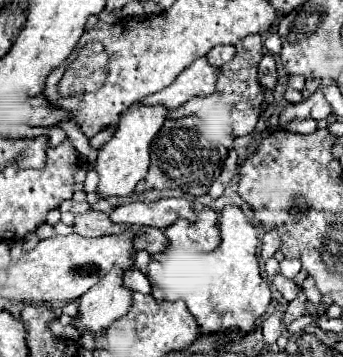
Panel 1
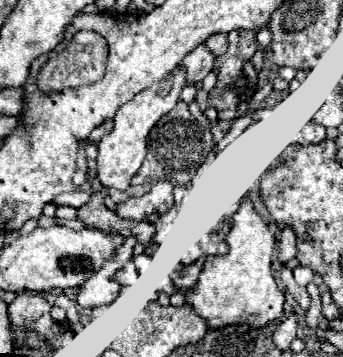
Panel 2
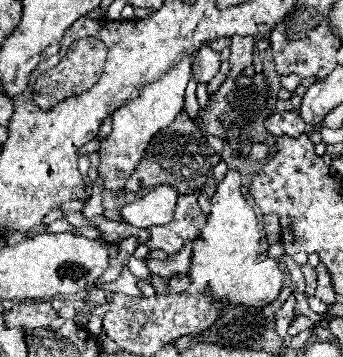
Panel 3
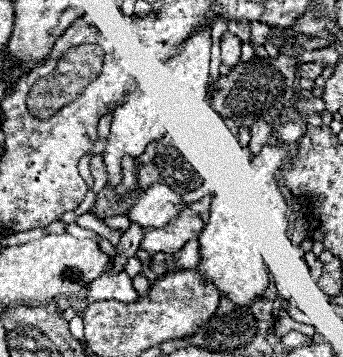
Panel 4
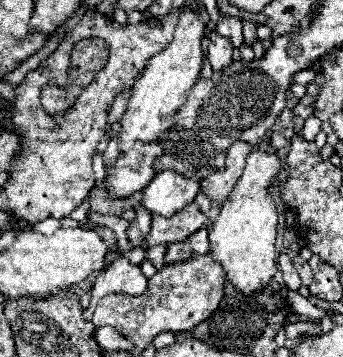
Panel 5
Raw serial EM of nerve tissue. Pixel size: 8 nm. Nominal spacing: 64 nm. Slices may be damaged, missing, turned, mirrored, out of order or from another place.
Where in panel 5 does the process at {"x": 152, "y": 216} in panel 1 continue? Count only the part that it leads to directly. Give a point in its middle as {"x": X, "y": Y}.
{"x": 170, "y": 192}

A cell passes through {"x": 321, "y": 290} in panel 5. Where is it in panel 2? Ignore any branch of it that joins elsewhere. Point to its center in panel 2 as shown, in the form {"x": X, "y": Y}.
{"x": 330, "y": 311}

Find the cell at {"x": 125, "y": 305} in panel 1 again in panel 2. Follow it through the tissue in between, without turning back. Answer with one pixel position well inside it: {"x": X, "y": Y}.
{"x": 98, "y": 291}

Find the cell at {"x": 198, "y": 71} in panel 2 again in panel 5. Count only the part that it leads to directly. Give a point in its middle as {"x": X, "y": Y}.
{"x": 221, "y": 53}

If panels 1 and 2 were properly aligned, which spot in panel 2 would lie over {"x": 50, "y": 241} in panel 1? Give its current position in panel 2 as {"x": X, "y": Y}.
{"x": 42, "y": 234}

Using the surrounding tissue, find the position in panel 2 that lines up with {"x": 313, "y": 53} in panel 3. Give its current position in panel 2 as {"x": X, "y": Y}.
{"x": 313, "y": 43}

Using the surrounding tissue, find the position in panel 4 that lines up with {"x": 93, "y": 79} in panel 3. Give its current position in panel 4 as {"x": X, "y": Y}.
{"x": 90, "y": 86}

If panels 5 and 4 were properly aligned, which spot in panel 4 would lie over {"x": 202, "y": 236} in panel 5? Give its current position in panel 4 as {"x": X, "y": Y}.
{"x": 195, "y": 241}

